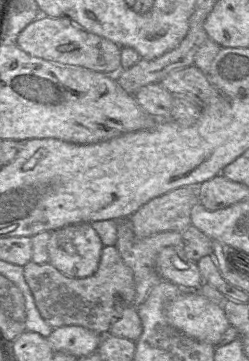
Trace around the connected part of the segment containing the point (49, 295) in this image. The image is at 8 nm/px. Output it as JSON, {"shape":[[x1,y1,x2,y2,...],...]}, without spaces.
{"shape":[[115,245,103,247,97,271,86,278,69,278,50,263,36,264,32,261,23,267,23,275,42,319,53,329,81,326,106,336,122,310,134,306,133,272,125,265]]}

